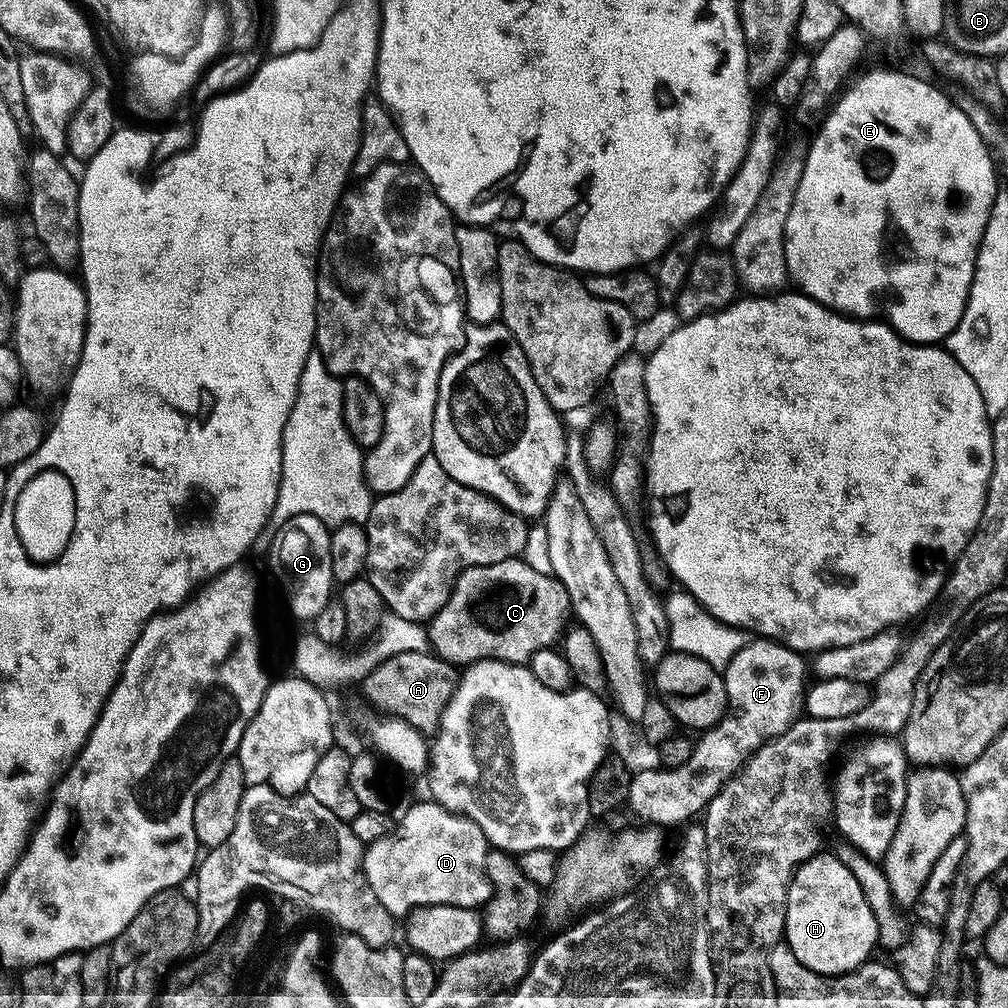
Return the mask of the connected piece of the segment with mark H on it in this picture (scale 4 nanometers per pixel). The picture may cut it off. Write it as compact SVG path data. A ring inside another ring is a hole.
M817 854L801 864L792 875L788 887L788 905L783 939L794 950L794 958L810 970L822 976L841 976L843 972L853 972L861 964L869 963L872 947L877 947L876 922L866 897L858 886L858 878L838 862L834 854Z

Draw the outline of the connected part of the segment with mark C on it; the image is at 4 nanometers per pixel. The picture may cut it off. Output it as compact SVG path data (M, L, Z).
M513 558L466 568L461 576L456 577L446 606L442 606L442 610L432 617L427 629L435 655L453 666L467 666L476 660L501 660L507 664L527 665L538 650L553 647L564 636L569 627L568 618L570 620L572 615L570 595L562 581L552 574L532 570L523 558Z

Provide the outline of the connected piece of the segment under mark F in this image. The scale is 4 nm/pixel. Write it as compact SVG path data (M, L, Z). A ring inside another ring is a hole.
M752 638L749 639L748 643L742 646L742 650L738 650L738 654L734 654L734 658L730 658L730 662L726 667L722 669L722 675L724 677L724 685L726 686L726 698L728 699L728 710L724 713L724 717L716 723L712 728L701 731L699 733L700 741L692 748L692 753L681 762L677 768L665 767L663 770L660 768L646 770L645 773L638 773L633 775L632 781L630 782L630 794L628 795L627 807L630 809L633 804L636 804L635 813L642 816L643 814L658 826L665 826L664 824L682 824L685 825L691 816L699 817L701 813L708 807L708 803L711 802L714 797L720 793L722 786L726 783L731 776L736 775L737 772L743 768L744 764L748 759L755 754L756 751L761 748L764 744L768 743L775 736L780 736L794 721L801 719L802 709L806 704L806 683L804 684L804 668L806 672L806 660L801 653L796 652L793 648L788 648L785 644L780 644L777 640L770 640L767 638Z

